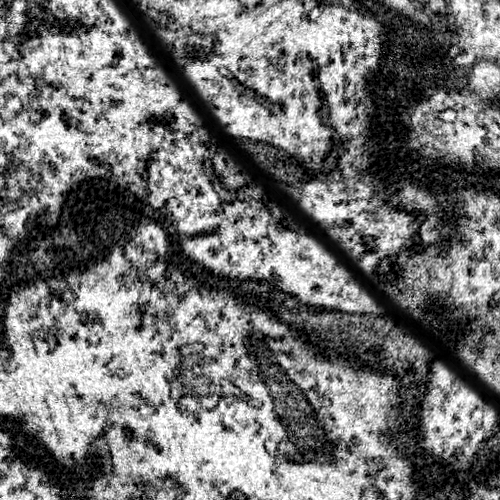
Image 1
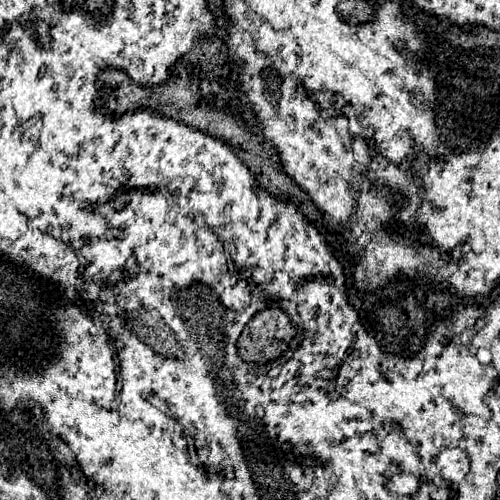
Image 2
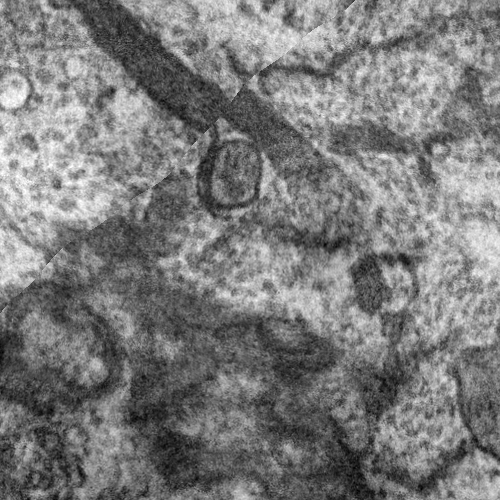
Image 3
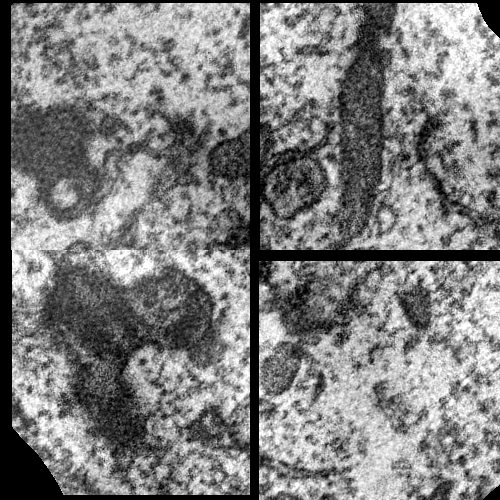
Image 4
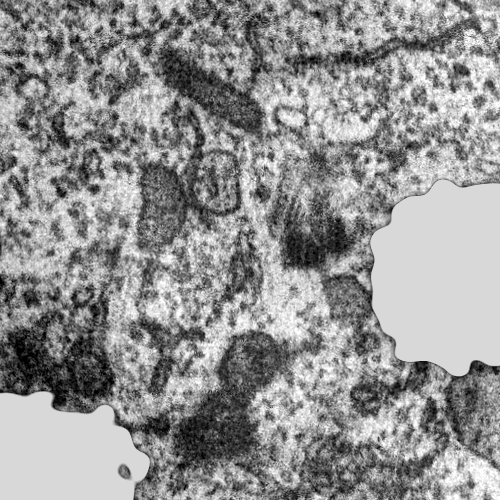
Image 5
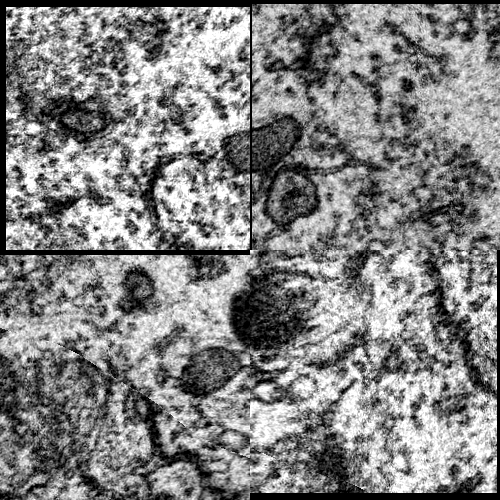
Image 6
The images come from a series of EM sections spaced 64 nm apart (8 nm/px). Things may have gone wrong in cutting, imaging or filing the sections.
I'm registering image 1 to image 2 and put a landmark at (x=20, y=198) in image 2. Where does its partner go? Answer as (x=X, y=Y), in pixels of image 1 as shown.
(x=491, y=240)

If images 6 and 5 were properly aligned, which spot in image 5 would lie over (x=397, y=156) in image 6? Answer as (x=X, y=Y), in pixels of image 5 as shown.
(x=190, y=68)

